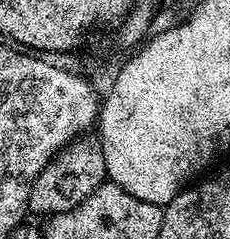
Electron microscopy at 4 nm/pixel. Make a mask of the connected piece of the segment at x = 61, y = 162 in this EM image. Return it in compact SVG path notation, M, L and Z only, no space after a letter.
M76 139L64 146L52 162L34 179L30 187L30 199L28 200L28 213L51 219L78 207L82 199L86 199L91 193L103 185L108 172L106 171L106 159L102 155L99 144L95 140L82 141Z

